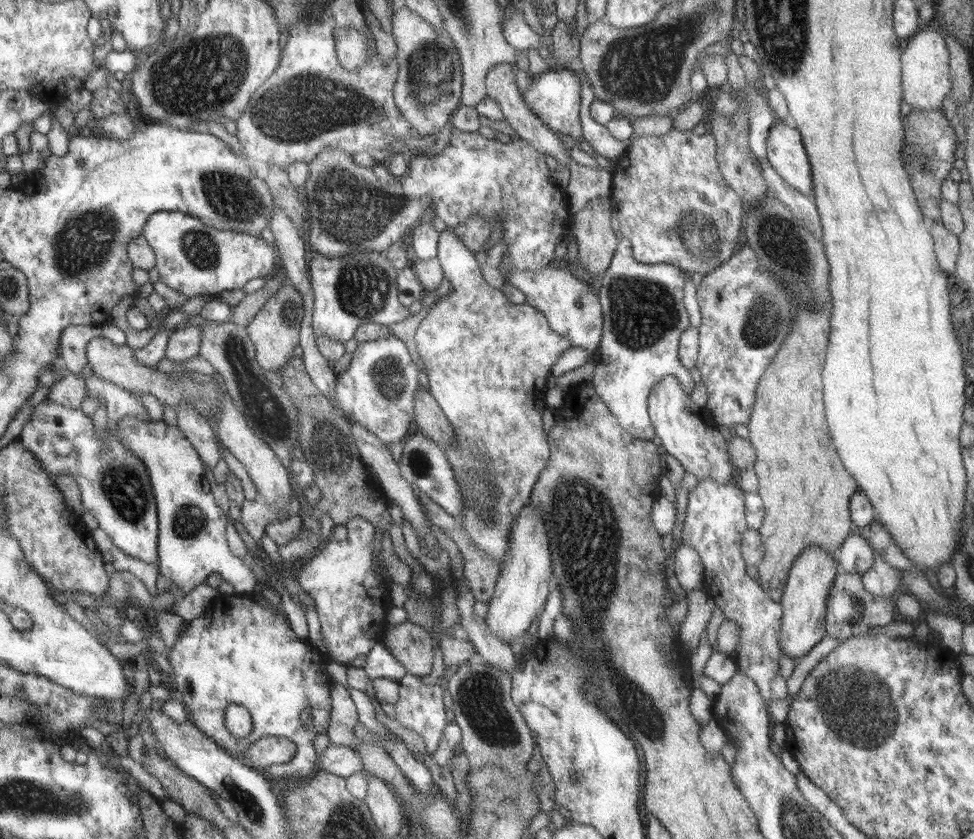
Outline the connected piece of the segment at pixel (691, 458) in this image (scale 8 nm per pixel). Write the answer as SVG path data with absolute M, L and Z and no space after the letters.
M665 376L660 380L648 398L648 409L660 444L667 454L682 463L686 472L696 477L699 482L707 479L718 484L732 482L736 467L730 462L729 446L726 446L723 434L716 430L714 419L708 416L709 412L692 401L681 381L675 376Z

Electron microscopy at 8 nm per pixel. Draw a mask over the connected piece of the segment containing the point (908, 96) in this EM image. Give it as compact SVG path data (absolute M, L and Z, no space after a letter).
M929 23L922 32L904 41L905 46L901 52L901 63L905 72L902 75L902 85L905 88L905 100L911 108L921 112L941 108L946 95L951 91L950 53L946 47L944 35L934 23Z

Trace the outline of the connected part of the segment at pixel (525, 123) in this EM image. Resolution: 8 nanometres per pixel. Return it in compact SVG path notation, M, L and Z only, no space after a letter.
M502 63L497 67L492 67L488 72L486 84L488 84L489 96L498 100L505 116L504 119L508 120L508 124L518 133L518 136L533 145L535 149L538 149L538 152L546 153L546 156L553 156L559 162L559 165L569 167L570 149L524 103L524 98L520 94L510 63Z

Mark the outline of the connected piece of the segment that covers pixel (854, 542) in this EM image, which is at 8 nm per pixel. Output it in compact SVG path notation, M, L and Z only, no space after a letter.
M852 531L833 555L840 564L840 571L862 576L872 569L876 554L865 538Z

